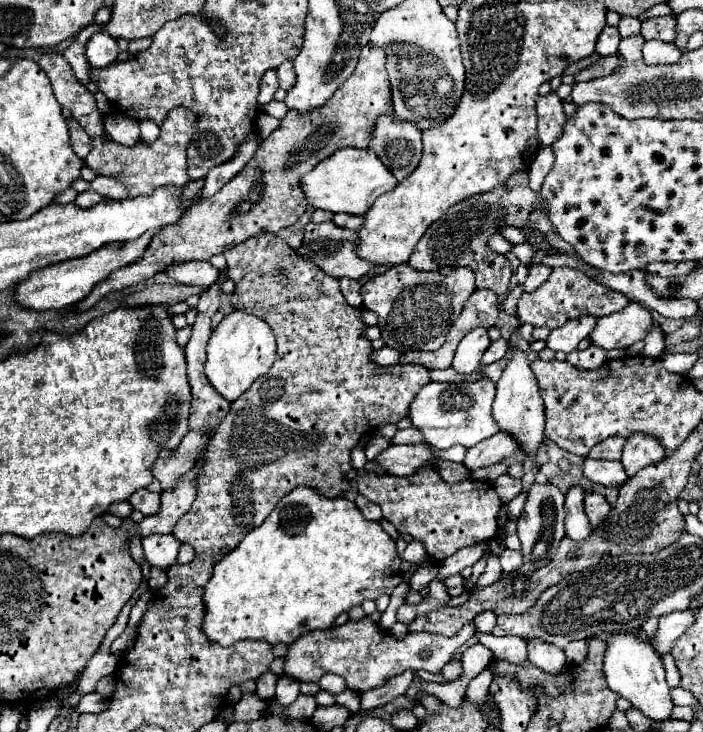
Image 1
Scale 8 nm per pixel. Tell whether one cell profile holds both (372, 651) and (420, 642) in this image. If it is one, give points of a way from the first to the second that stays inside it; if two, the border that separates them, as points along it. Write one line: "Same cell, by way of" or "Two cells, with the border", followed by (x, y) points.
Same cell, by way of (401, 648)

